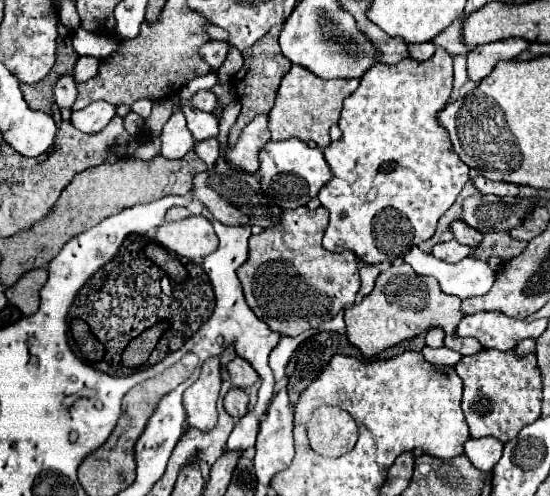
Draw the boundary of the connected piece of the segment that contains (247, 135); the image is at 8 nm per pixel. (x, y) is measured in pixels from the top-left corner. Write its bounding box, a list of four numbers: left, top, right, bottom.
[227,114,271,174]

